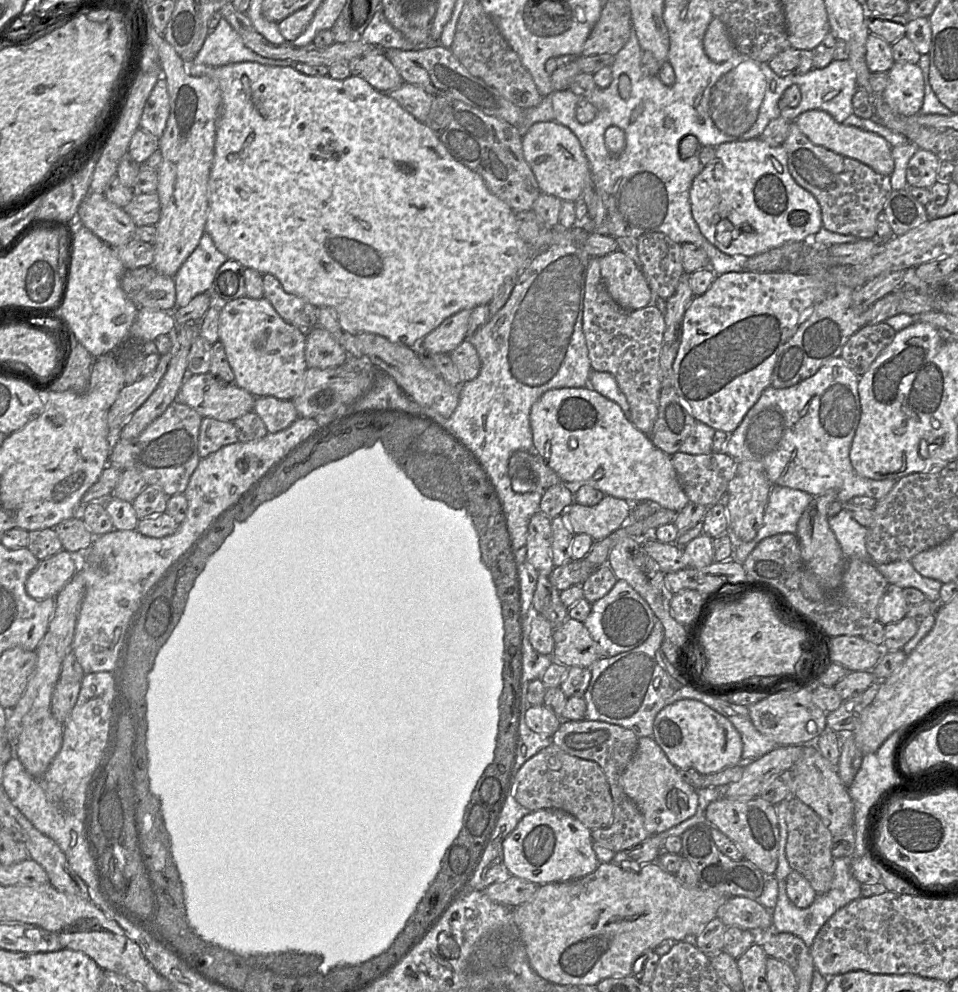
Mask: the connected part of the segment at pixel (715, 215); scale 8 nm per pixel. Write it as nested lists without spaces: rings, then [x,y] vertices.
[[[760,138],[717,146],[714,159],[693,180],[690,203],[693,219],[702,235],[723,253],[739,259],[752,257],[788,242],[810,240],[823,226],[820,205],[791,176],[783,146],[770,146]]]

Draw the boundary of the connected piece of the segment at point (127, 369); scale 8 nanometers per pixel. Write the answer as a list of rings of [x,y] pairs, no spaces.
[[[128,335],[111,350],[111,355],[124,373],[126,385],[131,385],[142,377],[146,357],[144,343],[142,339]]]

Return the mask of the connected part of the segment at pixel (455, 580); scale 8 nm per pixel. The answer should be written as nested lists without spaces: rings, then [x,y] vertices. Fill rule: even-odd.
[[[381,442],[315,469],[284,494],[260,505],[248,520],[235,525],[232,534],[209,559],[190,591],[179,623],[156,657],[149,674],[147,693],[151,788],[162,801],[174,857],[183,883],[187,918],[194,930],[206,941],[242,956],[287,950],[319,953],[323,956],[319,966],[321,973],[328,972],[338,964],[360,963],[385,951],[402,930],[436,876],[445,850],[460,831],[464,808],[477,780],[493,759],[499,716],[498,698],[502,690],[503,635],[500,601],[491,573],[481,561],[476,531],[467,512],[452,509],[441,501],[422,495]]]

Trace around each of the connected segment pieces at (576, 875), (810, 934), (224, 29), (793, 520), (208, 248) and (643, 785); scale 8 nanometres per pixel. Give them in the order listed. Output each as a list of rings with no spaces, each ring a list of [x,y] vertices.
[[[555,809],[531,811],[505,838],[503,842],[504,863],[512,875],[536,884],[575,880],[594,872],[599,865],[592,845],[591,830],[571,814]]]
[[[786,798],[775,805],[778,817],[779,828],[779,849],[778,862],[774,872],[774,877],[778,882],[777,903],[772,914],[773,929],[775,932],[786,932],[799,937],[804,944],[810,948],[821,927],[832,917],[840,908],[851,901],[861,897],[861,883],[857,881],[851,872],[852,857],[841,857],[833,859],[833,880],[831,888],[823,894],[816,894],[813,903],[804,909],[796,907],[788,898],[786,893],[786,880],[792,869],[786,858],[787,825],[786,811],[788,802],[791,798]]]
[[[222,17],[216,29],[209,33],[206,37],[201,50],[196,55],[192,63],[205,64],[208,66],[222,66],[239,62],[257,62],[263,65],[280,67],[291,66],[294,68],[296,63],[300,63],[292,60],[276,60],[258,55],[244,44],[240,35],[234,30],[230,23]]]
[[[772,485],[760,529],[754,539],[732,551],[732,560],[743,564],[755,546],[767,537],[780,533],[796,534],[798,521],[813,497],[801,490]]]
[[[204,232],[196,249],[174,276],[175,309],[186,306],[198,294],[211,292],[216,272],[227,260]]]
[[[652,737],[638,739],[637,750],[628,767],[620,777],[620,786],[632,799],[644,817],[644,826],[650,835],[659,834],[695,815],[698,794],[681,777],[662,748]]]

